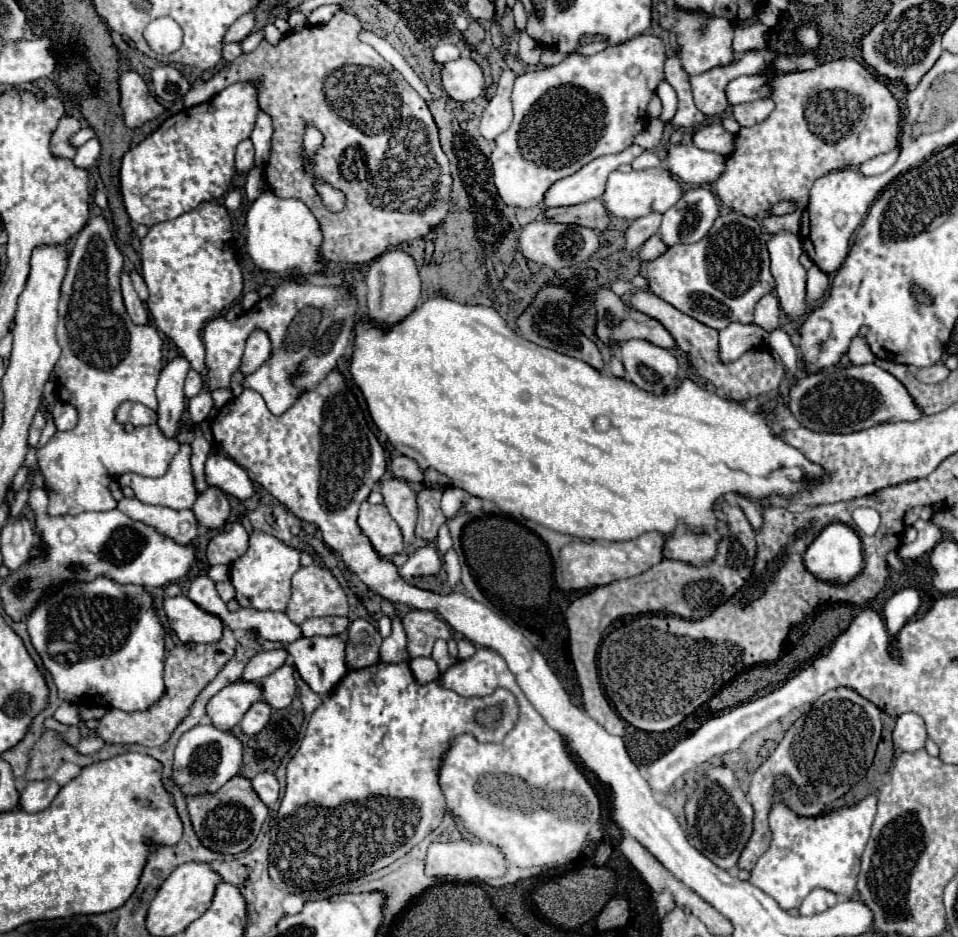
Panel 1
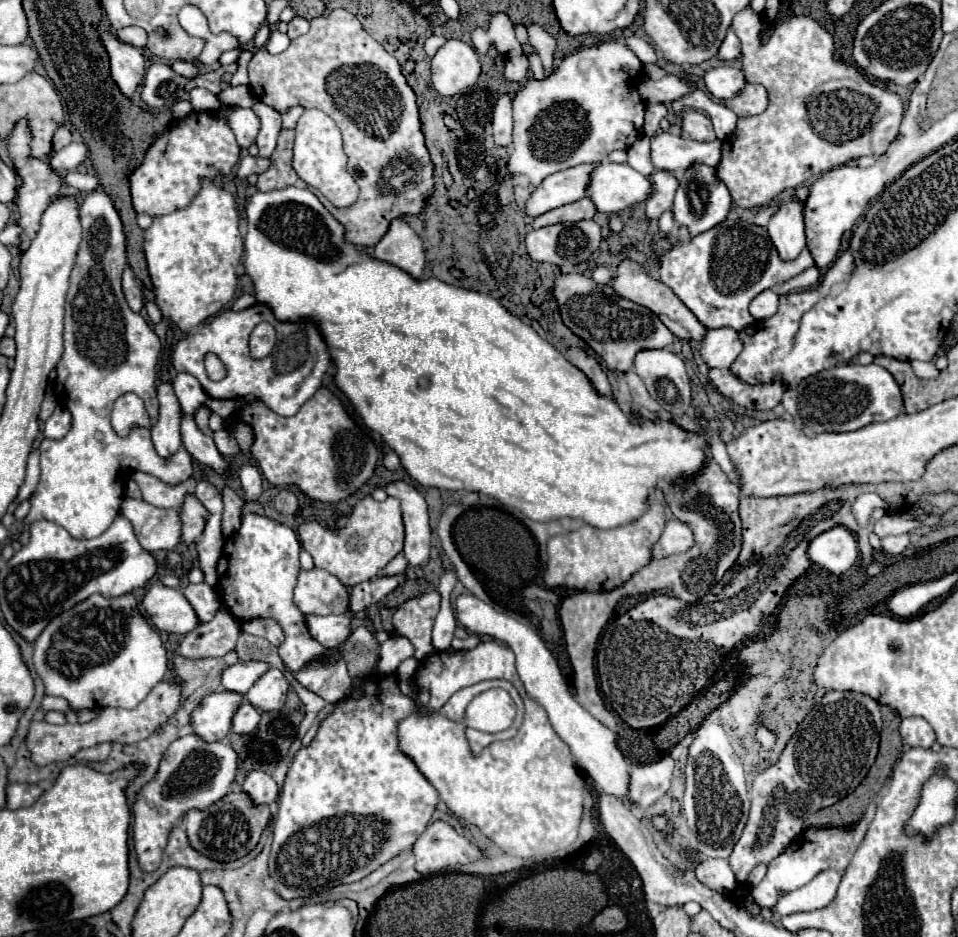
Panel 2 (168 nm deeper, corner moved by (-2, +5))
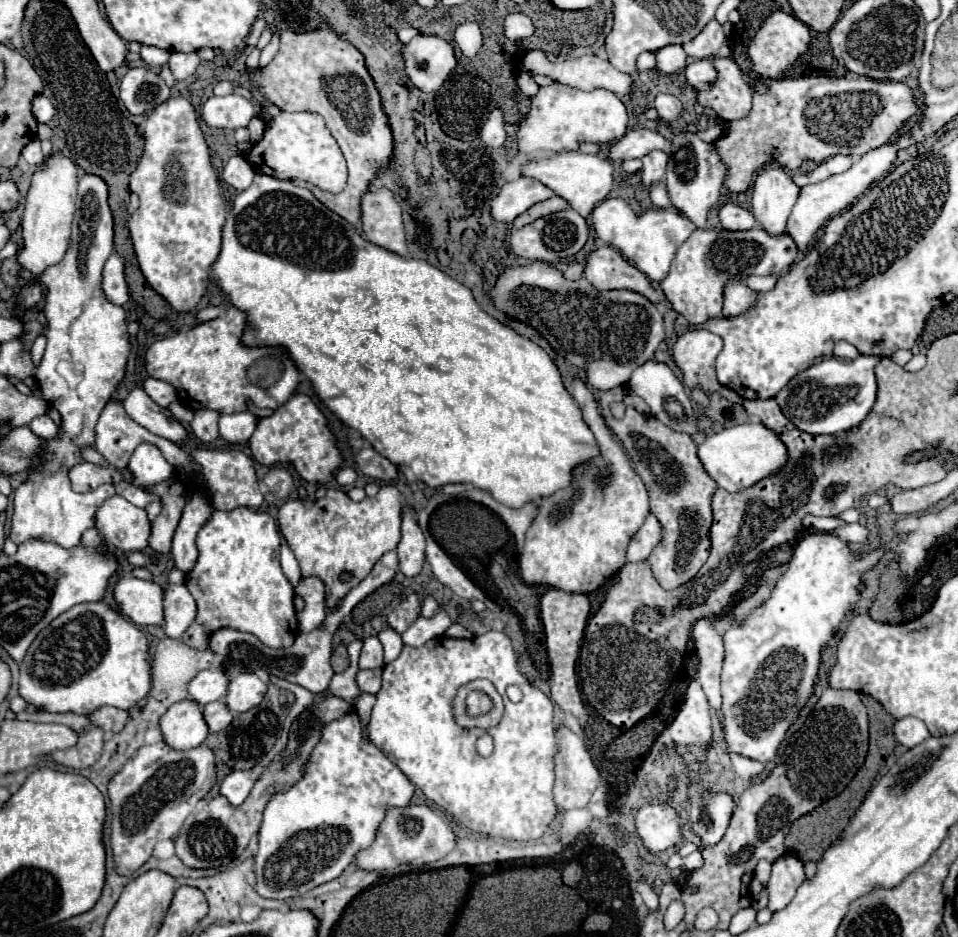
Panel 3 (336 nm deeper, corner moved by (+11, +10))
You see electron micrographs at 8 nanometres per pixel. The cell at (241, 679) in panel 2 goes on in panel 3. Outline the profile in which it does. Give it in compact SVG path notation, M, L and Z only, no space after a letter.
M216 667L216 669L206 669L206 671L198 673L190 681L188 691L194 701L198 701L200 705L206 705L206 703L224 699L228 683L230 683L230 679L226 677L226 673L222 673L222 667Z

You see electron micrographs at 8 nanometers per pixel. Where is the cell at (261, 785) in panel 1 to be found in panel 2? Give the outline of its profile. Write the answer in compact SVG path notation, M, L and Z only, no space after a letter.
M253 770L253 772L247 774L247 778L243 782L243 792L255 804L271 804L277 798L279 788L269 774L265 774L261 770Z

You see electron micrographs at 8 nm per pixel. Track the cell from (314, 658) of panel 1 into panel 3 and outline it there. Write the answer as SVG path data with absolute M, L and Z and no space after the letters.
M238 507L232 511L214 511L212 519L198 533L196 545L200 557L196 567L186 575L186 587L198 603L198 615L188 631L182 635L182 641L194 649L208 647L208 635L222 627L232 627L238 631L254 633L264 645L272 649L286 649L294 643L298 635L296 607L294 607L294 589L280 567L280 531L276 519L268 513L254 511L250 507Z

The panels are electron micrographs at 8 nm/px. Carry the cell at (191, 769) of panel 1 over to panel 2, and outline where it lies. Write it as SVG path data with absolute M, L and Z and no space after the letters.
M189 734L175 740L167 748L155 778L137 792L133 804L133 846L139 868L143 872L153 872L159 868L169 832L191 808L205 810L211 804L219 802L231 790L235 772L235 750L231 750L231 746L225 742L209 744L201 738L195 738L195 734Z

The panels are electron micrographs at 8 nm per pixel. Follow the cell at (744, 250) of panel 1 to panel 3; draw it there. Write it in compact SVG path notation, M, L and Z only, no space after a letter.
M754 227L748 231L724 229L696 229L684 245L680 245L670 273L660 281L660 289L670 301L672 309L680 313L690 325L704 325L722 315L722 289L730 281L744 281L750 275L780 275L796 261L796 243L784 237L770 237L766 231Z

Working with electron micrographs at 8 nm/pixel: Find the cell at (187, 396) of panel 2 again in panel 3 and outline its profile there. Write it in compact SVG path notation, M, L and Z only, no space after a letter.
M148 377L144 381L144 391L160 405L160 407L168 407L170 403L174 403L178 399L178 391L166 383L166 381L158 381L154 377Z

